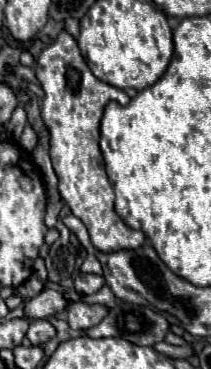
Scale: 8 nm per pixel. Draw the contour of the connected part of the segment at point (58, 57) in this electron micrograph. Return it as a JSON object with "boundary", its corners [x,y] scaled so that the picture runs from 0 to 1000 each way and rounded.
{"boundary":[[[289,84],[261,117],[242,117],[185,149],[166,198],[213,247],[194,279],[194,322],[242,366],[242,436],[280,480],[280,518],[299,545],[327,556],[336,577],[393,599],[460,680],[536,686],[668,669],[692,650],[682,631],[602,615],[545,577],[545,523],[507,485],[488,420],[469,404],[469,328],[488,295],[517,274],[602,285],[602,252],[460,214],[422,192],[365,111],[308,84]]]}

